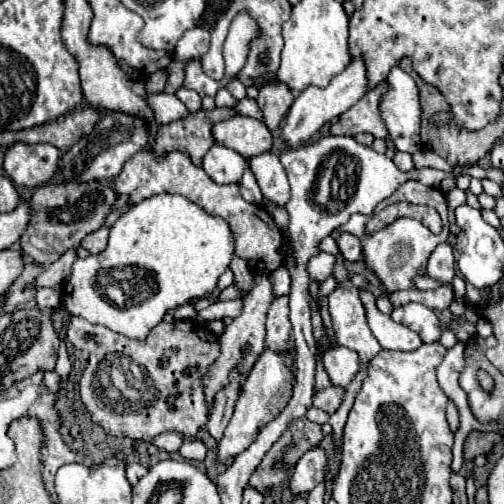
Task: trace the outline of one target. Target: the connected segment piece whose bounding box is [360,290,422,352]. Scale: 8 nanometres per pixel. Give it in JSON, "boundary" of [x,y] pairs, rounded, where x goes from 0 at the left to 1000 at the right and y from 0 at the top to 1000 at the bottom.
{"boundary":[[[714,575],[714,595],[726,611],[730,647],[734,647],[742,671],[754,679],[758,690],[813,698],[813,694],[825,694],[837,687],[837,675],[825,659],[817,659],[802,643],[786,643],[774,627],[758,623],[746,611],[746,603],[734,603],[734,591],[742,591],[742,583],[734,575]]]}

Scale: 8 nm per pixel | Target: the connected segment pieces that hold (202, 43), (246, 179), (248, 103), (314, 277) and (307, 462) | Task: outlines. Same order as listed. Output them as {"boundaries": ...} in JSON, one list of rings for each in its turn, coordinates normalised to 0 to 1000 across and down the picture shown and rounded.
{"boundaries":[[[[397,52],[377,56],[357,75],[357,83],[349,91],[345,115],[361,119],[361,123],[389,119],[389,115],[397,115],[413,99],[413,91],[417,91],[417,63],[405,60],[405,56],[397,56]]],[[[488,337],[488,345],[476,357],[476,381],[480,381],[480,393],[500,401],[500,405],[520,401],[520,381],[516,381],[516,373],[508,365],[508,353],[504,353],[504,345],[496,337]]],[[[484,194],[484,198],[476,198],[476,202],[468,206],[464,218],[468,218],[472,226],[484,226],[484,230],[496,230],[496,234],[512,234],[512,238],[520,238],[520,222],[516,222],[512,206],[508,206],[500,194]]],[[[635,500],[623,512],[615,512],[611,520],[611,544],[617,558],[627,558],[633,563],[643,560],[651,548],[659,548],[659,532],[663,532],[663,508]]],[[[639,889],[611,893],[583,929],[575,952],[575,976],[583,984],[611,980],[627,960],[643,956],[643,929],[647,929],[647,901]]]]}

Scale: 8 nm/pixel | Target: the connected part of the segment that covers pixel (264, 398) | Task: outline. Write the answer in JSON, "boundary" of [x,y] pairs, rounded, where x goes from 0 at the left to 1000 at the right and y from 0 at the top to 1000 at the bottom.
{"boundary":[[[524,694],[520,706],[512,710],[512,718],[504,722],[500,738],[492,742],[484,770],[480,770],[480,786],[468,802],[464,825],[456,833],[456,841],[444,853],[440,873],[433,877],[433,893],[429,893],[429,909],[433,921],[452,925],[452,917],[460,917],[460,909],[468,909],[468,901],[484,897],[504,873],[508,861],[516,857],[516,845],[528,845],[532,837],[540,837],[544,829],[556,825],[556,817],[563,813],[563,806],[571,802],[575,786],[579,786],[579,758],[575,758],[575,722],[583,718],[587,702],[583,698],[567,698],[567,702],[548,702],[540,694]]]}

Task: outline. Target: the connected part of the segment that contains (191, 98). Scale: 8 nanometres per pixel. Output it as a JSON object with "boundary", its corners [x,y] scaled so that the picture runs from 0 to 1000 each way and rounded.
{"boundary":[[[357,175],[357,179],[349,183],[349,190],[369,206],[369,214],[373,214],[377,222],[393,222],[397,210],[401,210],[401,194],[397,194],[397,187],[389,187],[385,179]]]}

